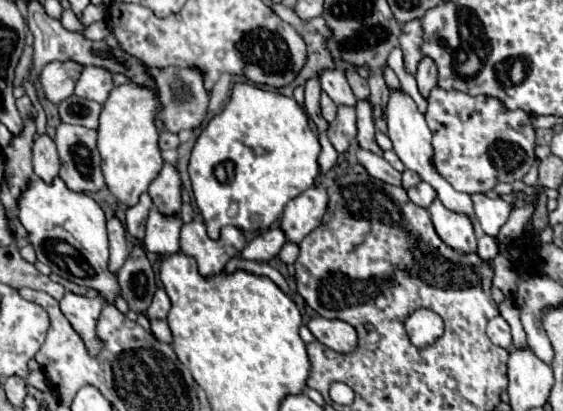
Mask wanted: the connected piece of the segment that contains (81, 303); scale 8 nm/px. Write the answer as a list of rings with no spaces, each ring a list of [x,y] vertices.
[[[66,293],[64,299],[60,301],[62,313],[70,321],[70,325],[76,329],[76,333],[82,337],[92,357],[96,357],[104,347],[104,341],[100,341],[100,337],[96,335],[96,323],[98,323],[102,305],[104,305],[104,299],[100,295],[84,297],[76,293]]]

